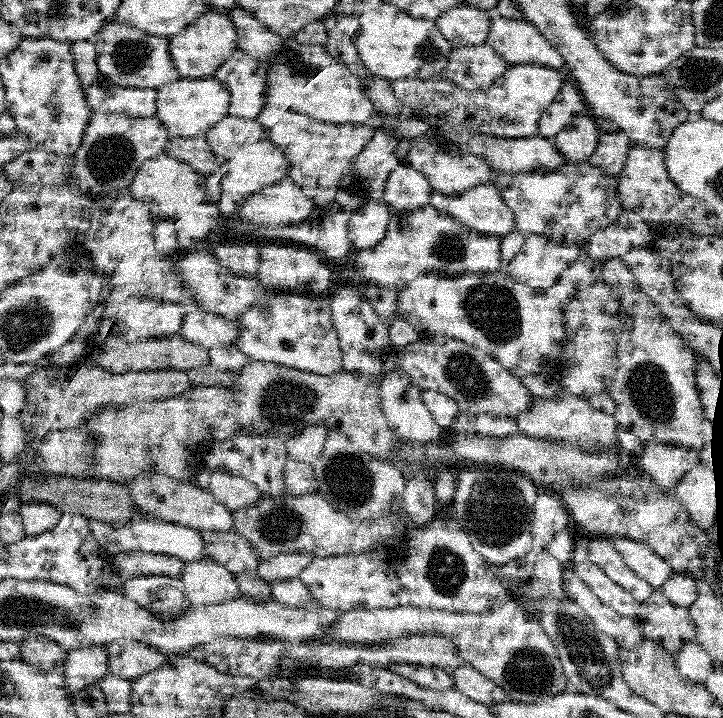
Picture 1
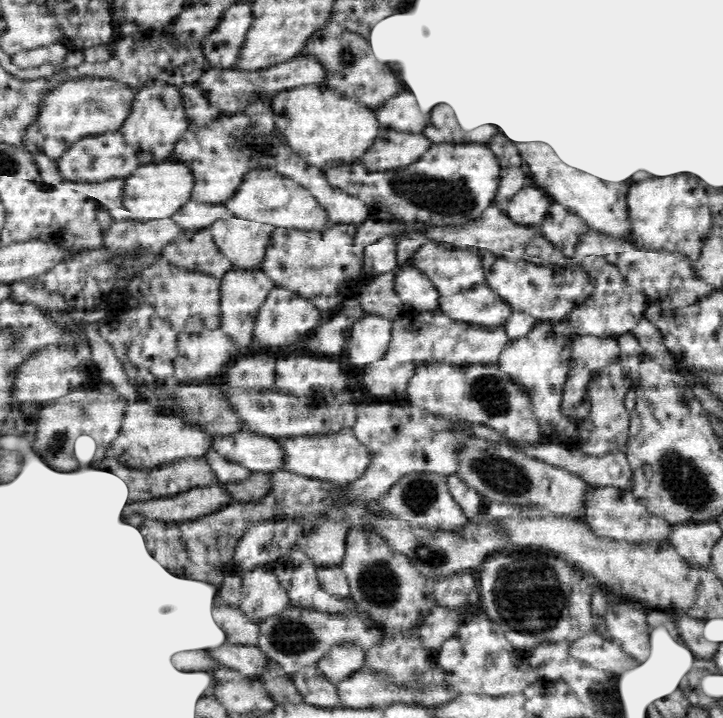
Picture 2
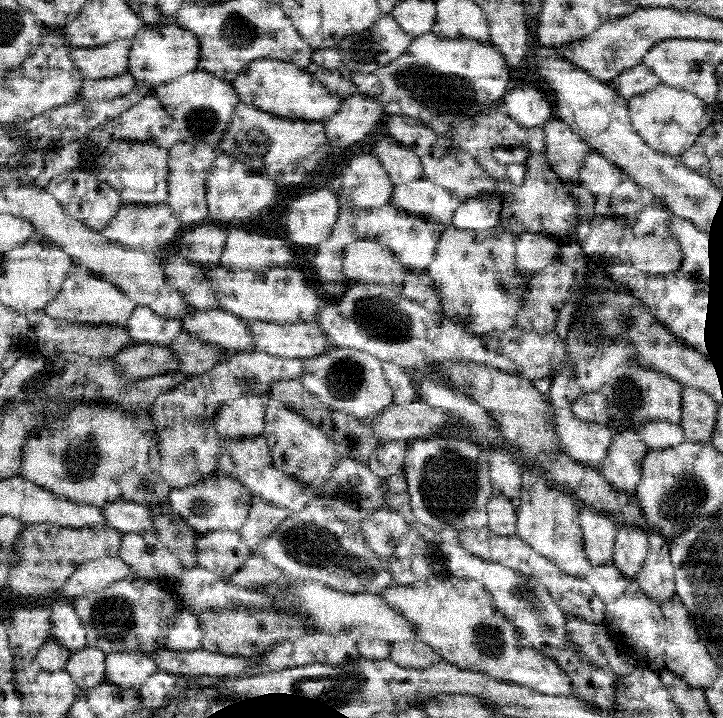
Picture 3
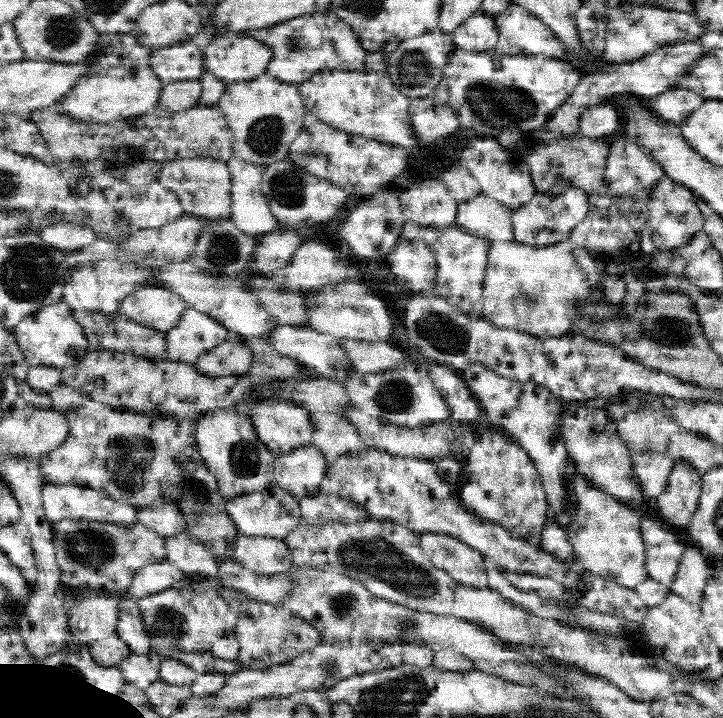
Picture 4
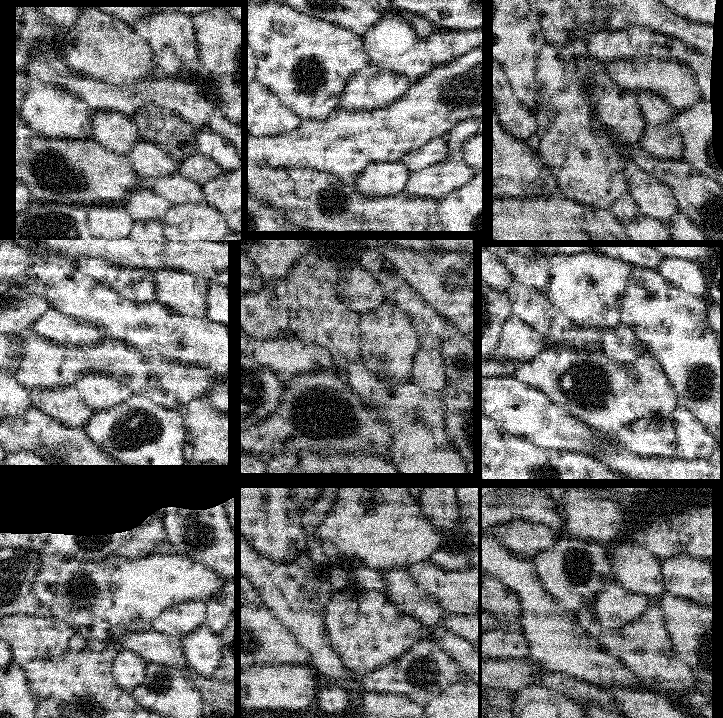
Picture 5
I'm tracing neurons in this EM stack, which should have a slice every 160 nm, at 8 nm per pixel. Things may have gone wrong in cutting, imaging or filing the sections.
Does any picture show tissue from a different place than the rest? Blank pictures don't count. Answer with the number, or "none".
none

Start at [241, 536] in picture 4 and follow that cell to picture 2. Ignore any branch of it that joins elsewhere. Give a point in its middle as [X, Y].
[317, 691]

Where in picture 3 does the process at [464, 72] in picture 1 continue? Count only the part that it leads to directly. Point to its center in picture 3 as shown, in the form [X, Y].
[363, 53]

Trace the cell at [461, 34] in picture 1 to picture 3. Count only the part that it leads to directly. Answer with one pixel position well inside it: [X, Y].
[416, 14]

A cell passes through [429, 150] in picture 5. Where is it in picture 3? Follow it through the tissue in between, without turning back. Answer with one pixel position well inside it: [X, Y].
[105, 61]

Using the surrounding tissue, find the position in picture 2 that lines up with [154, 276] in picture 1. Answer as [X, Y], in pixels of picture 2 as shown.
[161, 409]

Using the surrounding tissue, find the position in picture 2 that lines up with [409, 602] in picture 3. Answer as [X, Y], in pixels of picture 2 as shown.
[499, 708]

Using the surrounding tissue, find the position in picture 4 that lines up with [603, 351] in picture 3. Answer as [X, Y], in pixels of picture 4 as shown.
[656, 371]

